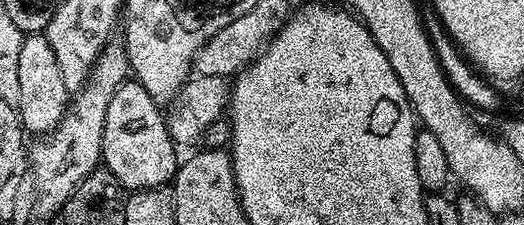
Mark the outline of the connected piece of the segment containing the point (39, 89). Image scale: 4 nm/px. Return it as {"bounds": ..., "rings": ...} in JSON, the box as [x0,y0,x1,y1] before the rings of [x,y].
{"bounds":[18,33,70,136],"rings":[[[47,33],[27,35],[22,44],[22,52],[18,52],[18,92],[20,101],[18,103],[18,113],[20,125],[24,127],[29,135],[47,136],[55,130],[56,125],[64,119],[64,111],[70,105],[70,91],[66,84],[62,84],[62,72],[58,68],[58,59],[54,56],[54,48],[50,48]]]}

